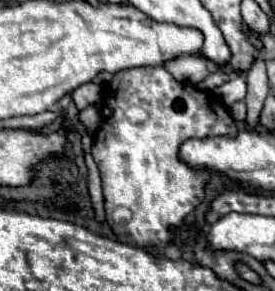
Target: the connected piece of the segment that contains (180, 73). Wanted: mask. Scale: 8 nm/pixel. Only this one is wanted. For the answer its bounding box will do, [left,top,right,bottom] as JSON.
[164,57,210,85]

